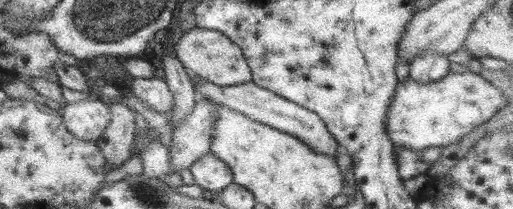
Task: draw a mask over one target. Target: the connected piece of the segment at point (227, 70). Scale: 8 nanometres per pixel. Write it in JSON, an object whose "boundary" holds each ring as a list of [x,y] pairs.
{"boundary":[[[196,26],[182,34],[182,37],[174,43],[174,49],[178,61],[188,71],[210,83],[228,86],[242,85],[242,83],[252,81],[251,69],[242,50],[220,31]]]}

